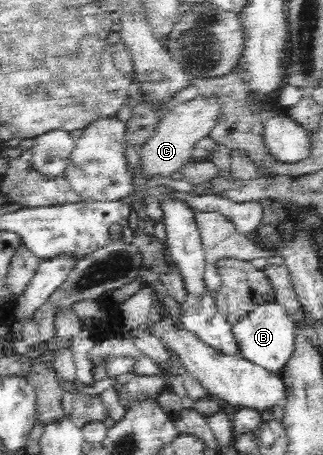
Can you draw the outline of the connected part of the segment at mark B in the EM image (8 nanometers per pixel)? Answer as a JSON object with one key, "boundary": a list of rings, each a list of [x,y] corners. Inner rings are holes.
{"boundary":[[[269,299],[255,307],[253,311],[240,317],[240,321],[233,326],[234,337],[240,346],[240,356],[259,365],[271,373],[279,374],[295,349],[295,325],[287,315],[287,309]]]}

